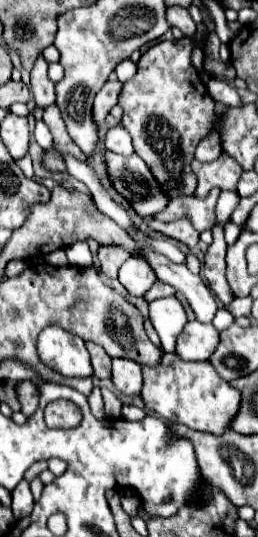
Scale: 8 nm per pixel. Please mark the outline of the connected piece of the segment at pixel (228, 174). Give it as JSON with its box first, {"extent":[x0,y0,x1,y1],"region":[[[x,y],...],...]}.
{"extent":[192,155,242,197],"region":[[[222,155],[216,161],[210,161],[210,163],[202,163],[202,161],[194,159],[192,171],[198,177],[198,189],[194,193],[196,197],[208,195],[208,191],[212,187],[236,191],[236,183],[242,175],[240,165],[236,165],[236,161],[232,161],[228,155]]]}

